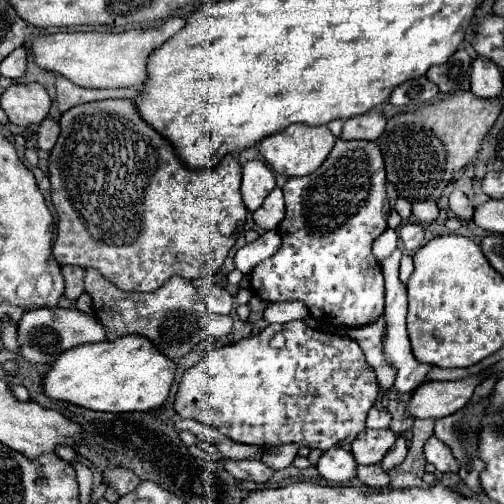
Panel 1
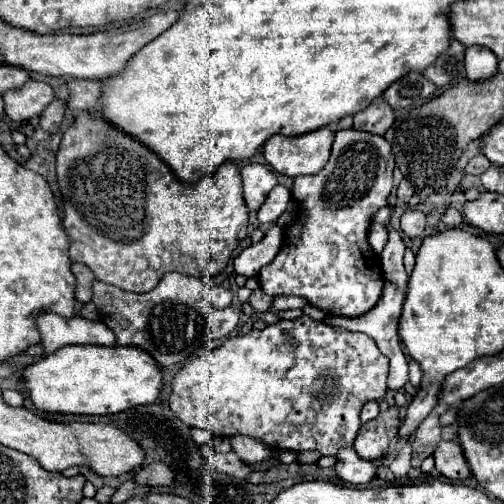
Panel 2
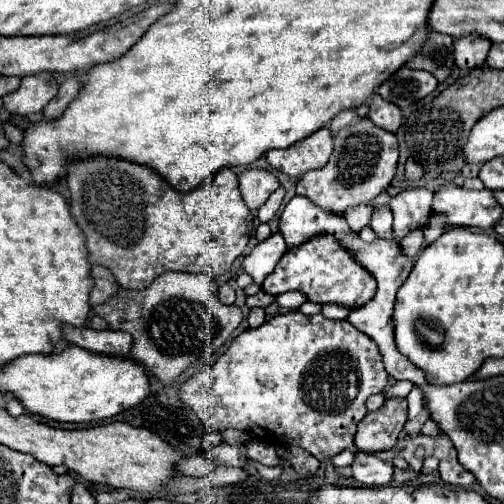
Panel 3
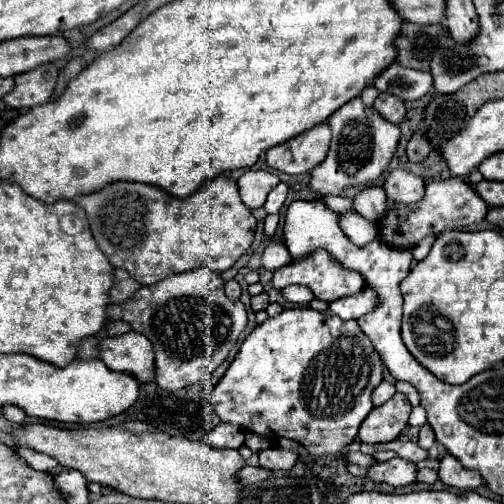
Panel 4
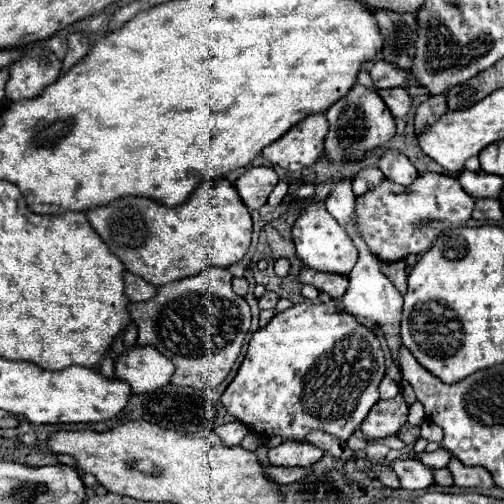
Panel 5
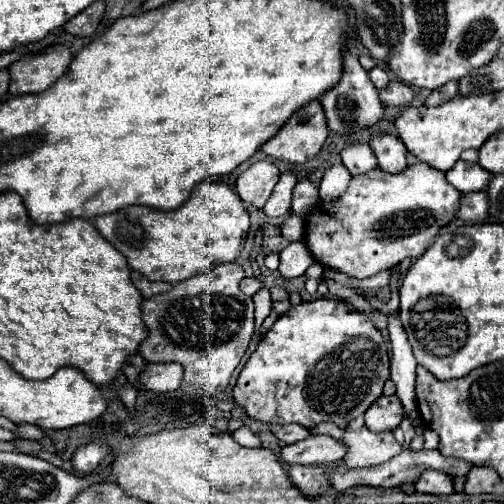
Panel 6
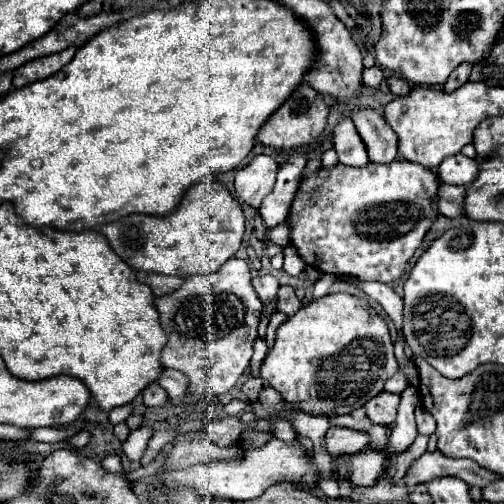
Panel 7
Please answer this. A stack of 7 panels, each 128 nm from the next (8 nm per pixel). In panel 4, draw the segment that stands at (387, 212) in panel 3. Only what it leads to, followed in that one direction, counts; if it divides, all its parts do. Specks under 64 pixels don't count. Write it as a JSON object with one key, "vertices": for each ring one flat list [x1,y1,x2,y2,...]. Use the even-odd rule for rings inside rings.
{"vertices":[[372,186,364,192,360,192,356,198,354,198,354,208,356,212,360,212,366,220,374,222,376,226,380,224,382,216,386,214,388,210,388,204,386,204,386,196,384,196,384,188,382,186]]}

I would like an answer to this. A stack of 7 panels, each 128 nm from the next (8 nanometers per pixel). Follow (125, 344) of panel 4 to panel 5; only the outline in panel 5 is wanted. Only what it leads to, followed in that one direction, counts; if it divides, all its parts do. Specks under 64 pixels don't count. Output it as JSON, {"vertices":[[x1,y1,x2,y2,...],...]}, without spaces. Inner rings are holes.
{"vertices":[[134,344,124,354,118,354,114,362,116,378,130,384,132,392,152,392,170,382,174,368,166,356,152,346]]}

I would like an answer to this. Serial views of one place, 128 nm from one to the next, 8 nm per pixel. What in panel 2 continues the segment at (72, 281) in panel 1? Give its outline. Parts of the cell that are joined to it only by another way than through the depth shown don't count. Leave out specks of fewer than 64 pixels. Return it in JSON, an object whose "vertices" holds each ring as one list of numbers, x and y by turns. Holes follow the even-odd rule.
{"vertices":[[72,264,72,274,76,276,76,300,78,302,88,302,92,298,92,280,94,274,86,264]]}

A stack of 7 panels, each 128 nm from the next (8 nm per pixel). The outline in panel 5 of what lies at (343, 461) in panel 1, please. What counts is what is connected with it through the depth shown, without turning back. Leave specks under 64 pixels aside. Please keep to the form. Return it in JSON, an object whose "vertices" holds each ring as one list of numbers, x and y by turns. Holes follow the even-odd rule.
{"vertices":[[406,458,406,460,392,460,390,470,396,472,400,486,410,488,410,490,422,490,432,484,432,470,424,466,416,458]]}

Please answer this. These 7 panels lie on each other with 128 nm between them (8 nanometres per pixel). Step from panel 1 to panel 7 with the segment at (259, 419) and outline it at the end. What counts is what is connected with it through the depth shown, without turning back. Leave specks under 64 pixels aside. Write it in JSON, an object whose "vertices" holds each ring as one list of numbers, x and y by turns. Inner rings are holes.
{"vertices":[[328,294,302,306,294,316,290,316,284,324,278,326,274,346,262,360,258,378,266,380,270,388,280,392,286,404,296,406,306,414,340,416,350,414,356,406,380,394,384,390,384,382,396,374,396,368,398,362,394,356,388,326,376,314,376,310,358,296]]}

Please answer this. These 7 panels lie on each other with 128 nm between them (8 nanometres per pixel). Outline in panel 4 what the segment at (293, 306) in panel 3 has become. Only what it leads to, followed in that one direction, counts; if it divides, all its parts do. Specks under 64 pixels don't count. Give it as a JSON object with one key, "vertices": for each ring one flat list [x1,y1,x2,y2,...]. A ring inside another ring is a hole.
{"vertices":[[286,286,280,292,282,292,282,296,284,296,286,302,300,304,300,306,306,306,314,298,314,294,308,288,304,288,304,286]]}

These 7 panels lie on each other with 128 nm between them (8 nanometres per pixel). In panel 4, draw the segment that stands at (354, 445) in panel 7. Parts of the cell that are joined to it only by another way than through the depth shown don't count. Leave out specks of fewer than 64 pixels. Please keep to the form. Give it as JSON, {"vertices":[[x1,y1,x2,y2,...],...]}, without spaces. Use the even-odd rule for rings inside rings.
{"vertices":[[268,448,258,452,260,458,260,466,272,472,278,470,290,470,296,462,298,462,298,454,296,452,288,452,288,450,280,450,280,448]]}

